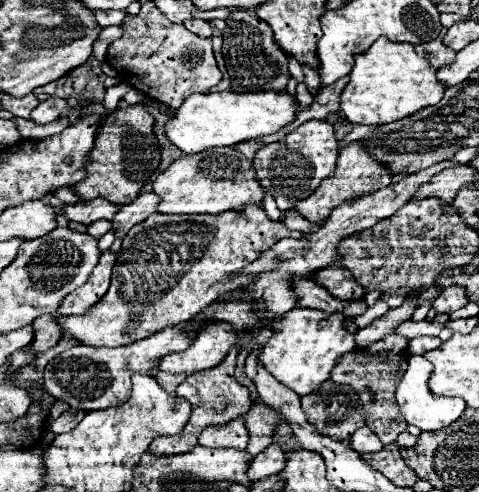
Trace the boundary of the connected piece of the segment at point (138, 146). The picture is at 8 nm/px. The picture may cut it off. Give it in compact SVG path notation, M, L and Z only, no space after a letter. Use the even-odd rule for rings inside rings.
M142 104L118 108L104 120L90 156L92 162L86 168L86 180L76 184L72 190L84 200L106 198L120 206L134 202L160 164L160 144L154 136L154 116Z

